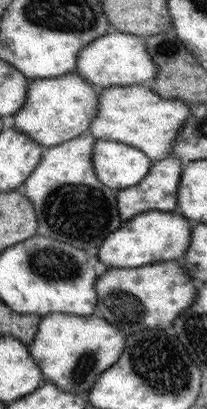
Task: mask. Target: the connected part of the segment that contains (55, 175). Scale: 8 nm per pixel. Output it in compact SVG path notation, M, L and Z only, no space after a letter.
M86 132L58 146L45 147L43 159L21 189L34 204L40 236L72 244L90 254L96 254L96 248L99 248L106 236L122 226L123 220L116 210L118 190L108 188L100 181L92 165L95 140L94 136Z

